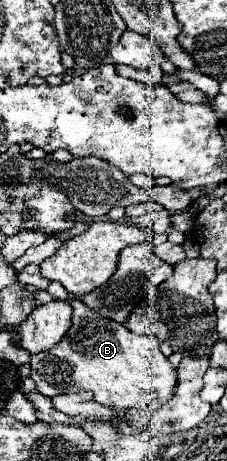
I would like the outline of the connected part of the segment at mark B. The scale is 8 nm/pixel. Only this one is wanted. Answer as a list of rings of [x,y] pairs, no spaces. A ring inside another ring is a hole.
[[[78,298],[70,300],[74,306],[72,326],[64,340],[48,352],[36,352],[30,358],[32,374],[40,394],[52,398],[66,392],[90,390],[94,400],[114,410],[124,408],[160,408],[174,392],[176,370],[160,352],[160,342],[152,336],[132,334],[126,326],[100,316]],[[156,392],[156,398],[152,394]]]

